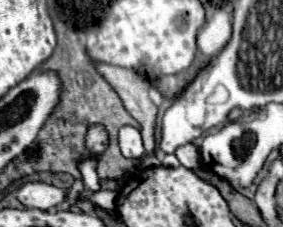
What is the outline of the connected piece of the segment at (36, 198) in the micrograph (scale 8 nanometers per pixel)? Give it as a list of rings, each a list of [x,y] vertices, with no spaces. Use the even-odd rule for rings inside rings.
[[[28,182],[16,190],[16,198],[26,208],[38,208],[38,210],[50,210],[58,206],[64,200],[66,192],[44,182]]]

